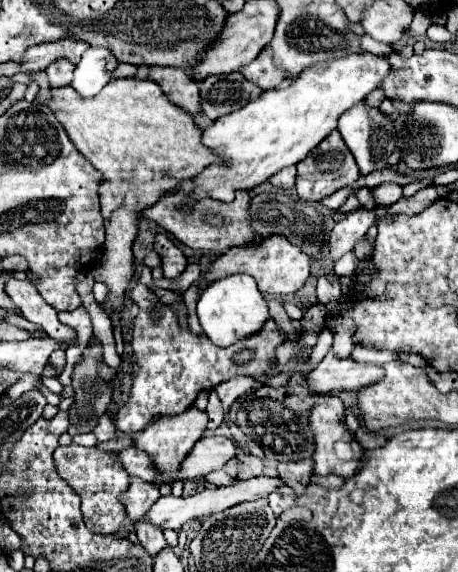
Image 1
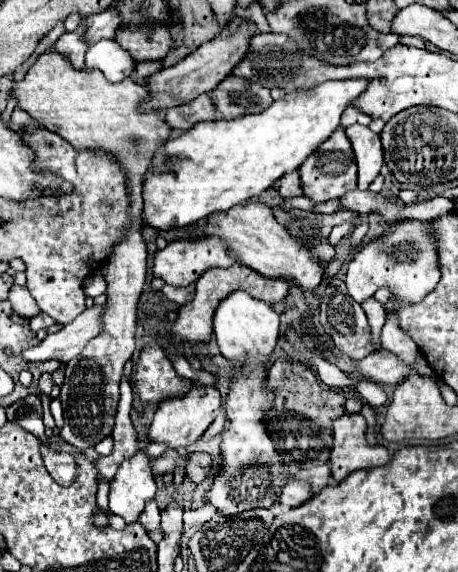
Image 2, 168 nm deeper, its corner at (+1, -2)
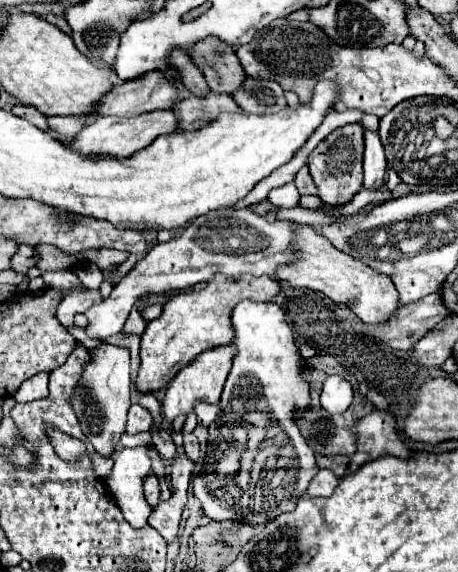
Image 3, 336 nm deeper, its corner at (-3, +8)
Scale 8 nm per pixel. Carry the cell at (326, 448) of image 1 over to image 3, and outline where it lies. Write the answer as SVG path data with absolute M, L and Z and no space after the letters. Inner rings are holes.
M375 409L369 415L361 417L355 423L355 433L357 433L357 451L349 461L349 473L355 473L363 463L383 455L395 455L403 459L411 457L411 451L399 439L395 419L389 411Z

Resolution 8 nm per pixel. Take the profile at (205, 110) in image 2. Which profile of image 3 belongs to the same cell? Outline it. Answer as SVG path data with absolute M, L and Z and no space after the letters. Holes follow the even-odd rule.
M207 91L205 97L191 95L173 107L173 113L179 119L179 129L199 129L221 111L239 111L239 107L231 95L213 91Z

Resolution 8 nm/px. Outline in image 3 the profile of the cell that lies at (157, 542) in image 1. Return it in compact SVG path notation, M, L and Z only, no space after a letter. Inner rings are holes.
M149 473L147 479L145 479L145 497L147 497L147 503L151 505L151 509L157 509L159 505L159 481L155 477L155 473Z

